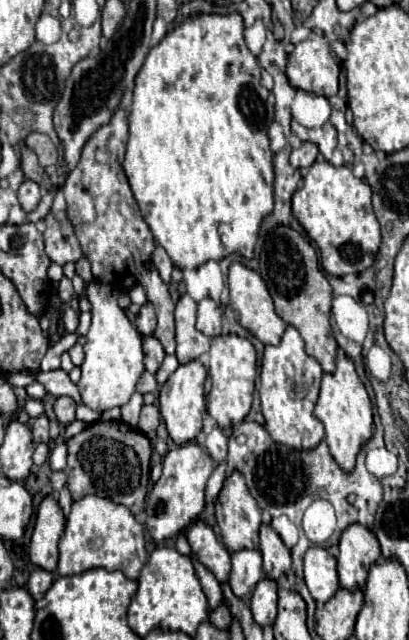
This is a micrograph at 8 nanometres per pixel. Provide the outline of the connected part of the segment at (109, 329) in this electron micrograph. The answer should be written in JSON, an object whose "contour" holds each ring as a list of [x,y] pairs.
{"contour":[[[91,281],[85,287],[85,295],[91,303],[91,327],[87,331],[85,361],[81,365],[81,379],[77,383],[81,401],[95,409],[107,411],[113,407],[121,407],[129,401],[135,391],[135,385],[145,371],[143,367],[143,351],[141,351],[141,333],[127,319],[125,311],[117,305],[119,291],[109,283]]]}

